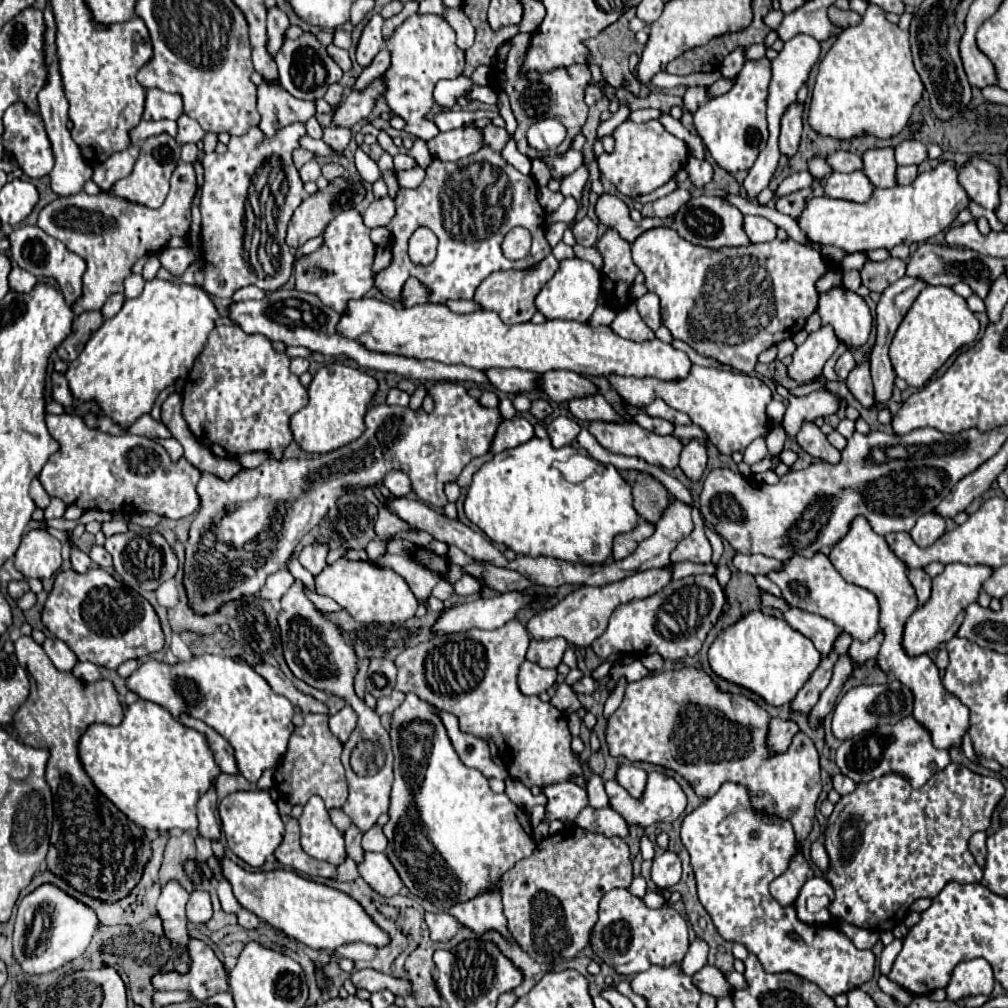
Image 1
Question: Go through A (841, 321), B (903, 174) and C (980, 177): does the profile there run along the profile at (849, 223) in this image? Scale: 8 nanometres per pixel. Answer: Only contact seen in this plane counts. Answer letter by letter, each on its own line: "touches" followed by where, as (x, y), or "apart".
A: apart
B: touches (908, 184)
C: touches (962, 186)

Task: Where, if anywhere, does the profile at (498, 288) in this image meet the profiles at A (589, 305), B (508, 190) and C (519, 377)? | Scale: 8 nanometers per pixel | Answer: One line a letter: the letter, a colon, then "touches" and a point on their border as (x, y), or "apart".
A: touches (544, 286)
B: touches (497, 271)
C: apart

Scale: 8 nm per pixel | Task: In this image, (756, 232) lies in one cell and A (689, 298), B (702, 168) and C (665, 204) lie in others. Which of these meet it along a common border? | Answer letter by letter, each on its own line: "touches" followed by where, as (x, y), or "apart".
A: touches (763, 242)
B: apart
C: apart

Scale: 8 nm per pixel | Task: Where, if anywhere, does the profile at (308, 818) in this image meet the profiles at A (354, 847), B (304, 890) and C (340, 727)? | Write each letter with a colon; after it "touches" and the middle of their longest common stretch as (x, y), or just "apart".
A: touches (344, 845)
B: apart
C: apart

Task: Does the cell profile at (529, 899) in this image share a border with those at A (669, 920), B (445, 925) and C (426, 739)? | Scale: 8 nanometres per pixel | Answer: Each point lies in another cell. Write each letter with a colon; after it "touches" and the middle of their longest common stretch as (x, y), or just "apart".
A: touches (598, 908)
B: apart
C: touches (517, 861)

